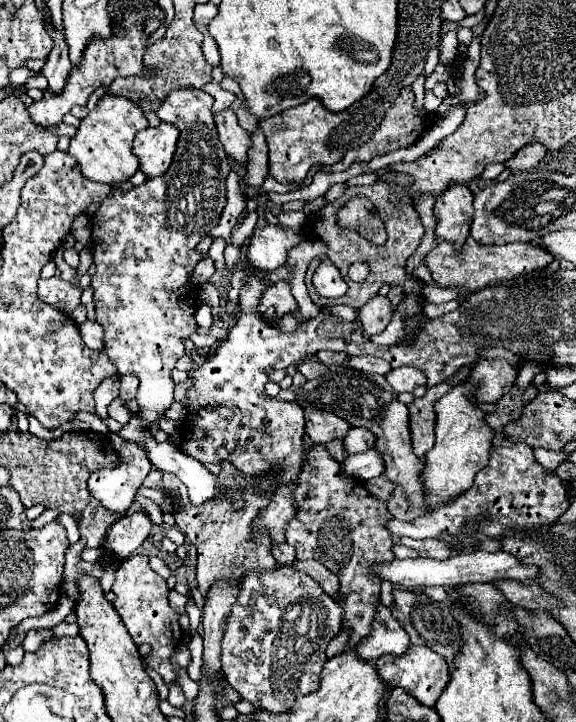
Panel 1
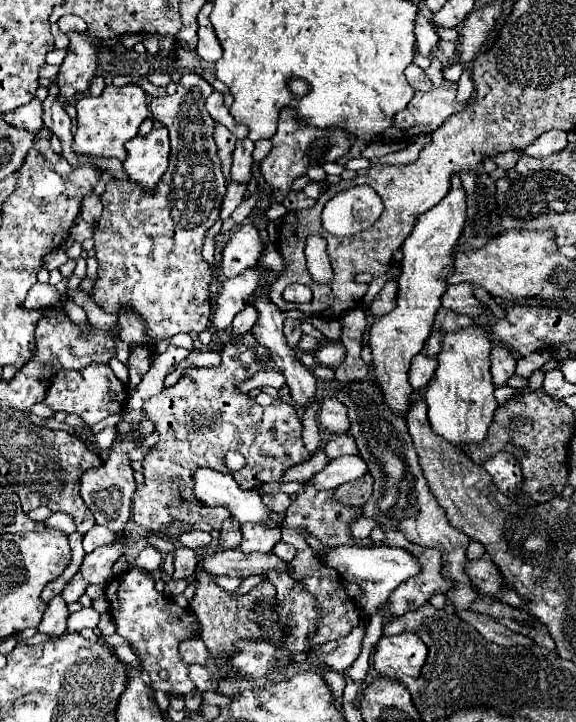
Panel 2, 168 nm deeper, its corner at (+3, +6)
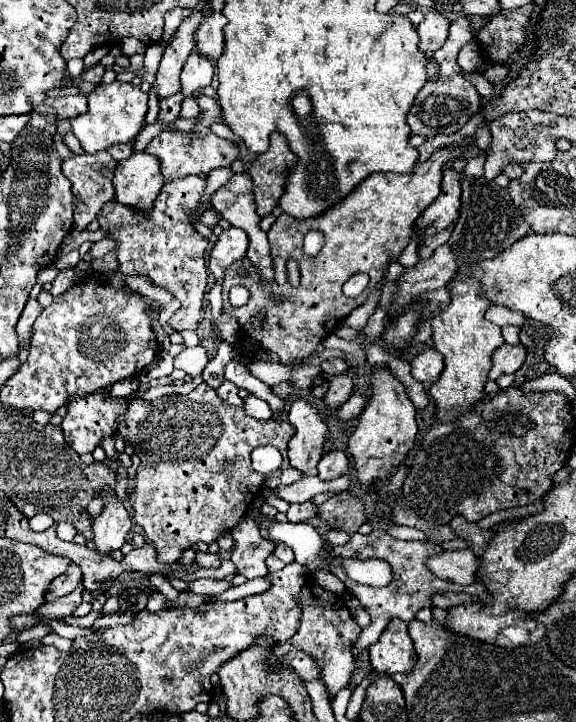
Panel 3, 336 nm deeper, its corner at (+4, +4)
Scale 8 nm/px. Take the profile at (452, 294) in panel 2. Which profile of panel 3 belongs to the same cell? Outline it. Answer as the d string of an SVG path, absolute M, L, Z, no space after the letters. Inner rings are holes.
M491 304L487 310L487 320L497 324L497 326L515 326L515 328L525 328L527 326L527 318L521 312L511 312L503 306L495 306Z

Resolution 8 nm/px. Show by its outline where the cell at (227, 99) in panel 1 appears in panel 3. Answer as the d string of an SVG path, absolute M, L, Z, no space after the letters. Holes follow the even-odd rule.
M197 96L197 104L199 104L201 114L199 114L199 118L195 122L195 128L193 128L195 136L193 138L187 136L187 134L177 134L177 132L161 132L145 148L149 154L159 158L161 174L163 174L165 182L171 182L171 180L177 180L177 178L183 178L183 176L189 176L189 174L205 178L213 168L231 166L231 162L241 158L241 150L239 150L239 146L235 142L223 140L223 138L215 136L209 130L209 126L213 122L219 122L219 116L213 114L213 112L221 112L217 100L211 98L211 96Z

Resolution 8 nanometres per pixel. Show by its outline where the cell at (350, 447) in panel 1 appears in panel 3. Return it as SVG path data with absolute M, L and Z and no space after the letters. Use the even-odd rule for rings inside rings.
M327 452L317 464L321 480L333 480L333 476L343 476L349 472L349 458L345 452Z

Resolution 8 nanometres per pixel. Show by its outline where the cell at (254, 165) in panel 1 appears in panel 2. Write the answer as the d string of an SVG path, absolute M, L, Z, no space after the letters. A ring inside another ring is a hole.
M232 182L232 184L228 184L228 192L226 192L226 198L222 202L220 220L226 220L240 206L240 202L244 200L246 190L248 190L248 184L244 184L244 182Z

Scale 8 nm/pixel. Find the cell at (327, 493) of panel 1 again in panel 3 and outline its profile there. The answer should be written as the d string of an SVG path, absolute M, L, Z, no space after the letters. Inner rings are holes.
M309 580L303 586L301 596L299 596L299 604L301 604L301 610L303 610L299 632L291 640L275 646L273 654L283 656L283 654L289 654L289 652L295 652L295 650L309 652L311 658L315 662L319 662L319 668L321 668L319 680L325 682L329 702L331 702L337 696L339 690L347 688L347 684L351 680L355 660L353 660L349 648L357 640L357 636L361 634L361 628L355 624L355 620L351 618L347 606L341 602L341 598L337 594L331 594L331 592L319 588L317 584L313 584L313 580Z

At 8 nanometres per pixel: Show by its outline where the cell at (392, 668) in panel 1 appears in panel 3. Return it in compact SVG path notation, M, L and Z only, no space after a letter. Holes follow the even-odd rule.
M395 618L387 624L381 638L369 646L369 662L375 672L395 674L395 672L411 672L415 666L415 650L413 640L407 632L407 622Z

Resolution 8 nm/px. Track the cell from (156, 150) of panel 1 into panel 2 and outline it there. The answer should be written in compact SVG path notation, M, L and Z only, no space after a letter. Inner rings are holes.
M166 126L154 128L146 136L136 136L126 142L128 158L124 160L124 168L130 180L140 182L148 190L156 186L168 166L168 130Z

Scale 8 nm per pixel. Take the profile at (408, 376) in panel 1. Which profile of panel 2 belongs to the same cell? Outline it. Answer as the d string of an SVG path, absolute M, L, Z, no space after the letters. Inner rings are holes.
M416 354L416 358L412 358L410 362L410 370L408 370L408 382L414 386L414 390L424 388L436 370L436 360L426 356L426 354Z

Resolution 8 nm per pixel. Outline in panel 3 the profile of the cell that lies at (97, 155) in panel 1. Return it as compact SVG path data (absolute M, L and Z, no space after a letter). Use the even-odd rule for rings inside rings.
M111 82L111 84L97 84L97 88L87 94L87 104L89 110L77 118L71 120L73 134L81 142L83 150L87 154L101 152L113 144L125 144L133 142L135 136L139 134L141 126L145 124L145 114L147 114L147 100L149 94L145 94L139 86L129 84L129 82Z

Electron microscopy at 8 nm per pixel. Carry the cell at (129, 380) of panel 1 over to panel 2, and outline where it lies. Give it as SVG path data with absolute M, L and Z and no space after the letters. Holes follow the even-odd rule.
M132 344L130 346L130 356L128 356L128 364L126 364L126 370L128 370L128 390L134 390L144 374L150 370L150 364L148 364L148 346L146 344Z

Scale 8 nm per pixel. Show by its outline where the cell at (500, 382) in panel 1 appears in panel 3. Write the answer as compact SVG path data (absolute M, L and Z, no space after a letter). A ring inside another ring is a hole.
M503 344L495 350L491 362L493 368L489 370L489 378L497 380L501 374L515 374L527 358L527 346L525 344Z

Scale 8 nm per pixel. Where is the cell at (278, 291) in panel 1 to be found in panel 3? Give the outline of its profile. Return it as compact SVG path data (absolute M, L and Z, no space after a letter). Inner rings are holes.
M221 344L219 346L217 356L213 360L209 360L209 364L205 366L205 370L201 374L203 382L207 382L213 388L219 388L223 384L223 380L225 380L223 378L223 368L231 360L231 352L233 352L233 348L227 348L227 344Z

